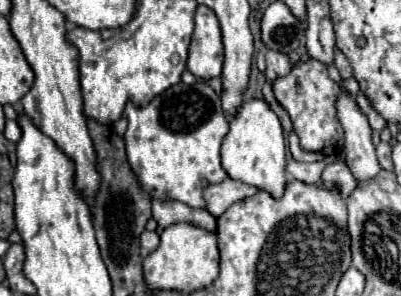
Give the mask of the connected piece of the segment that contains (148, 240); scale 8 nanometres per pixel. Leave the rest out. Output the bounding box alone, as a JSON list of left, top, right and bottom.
[141,230,159,256]

